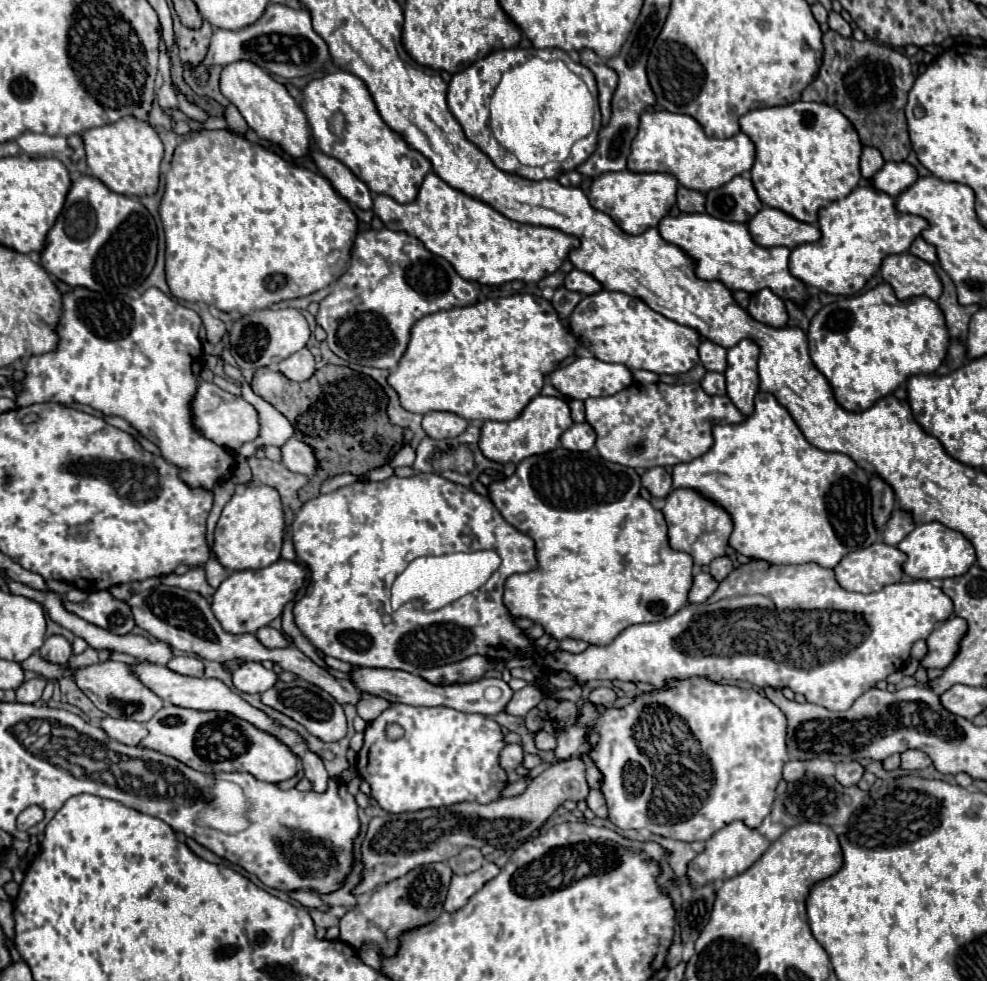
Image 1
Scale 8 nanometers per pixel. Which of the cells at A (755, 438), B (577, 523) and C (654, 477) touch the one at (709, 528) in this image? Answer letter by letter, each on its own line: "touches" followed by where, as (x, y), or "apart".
A: touches (714, 504)
B: touches (668, 540)
C: touches (666, 495)

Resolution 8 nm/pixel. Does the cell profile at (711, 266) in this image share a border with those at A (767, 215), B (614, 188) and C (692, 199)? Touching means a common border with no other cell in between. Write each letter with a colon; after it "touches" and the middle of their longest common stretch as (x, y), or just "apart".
A: touches (761, 244)
B: touches (660, 219)
C: touches (693, 212)

